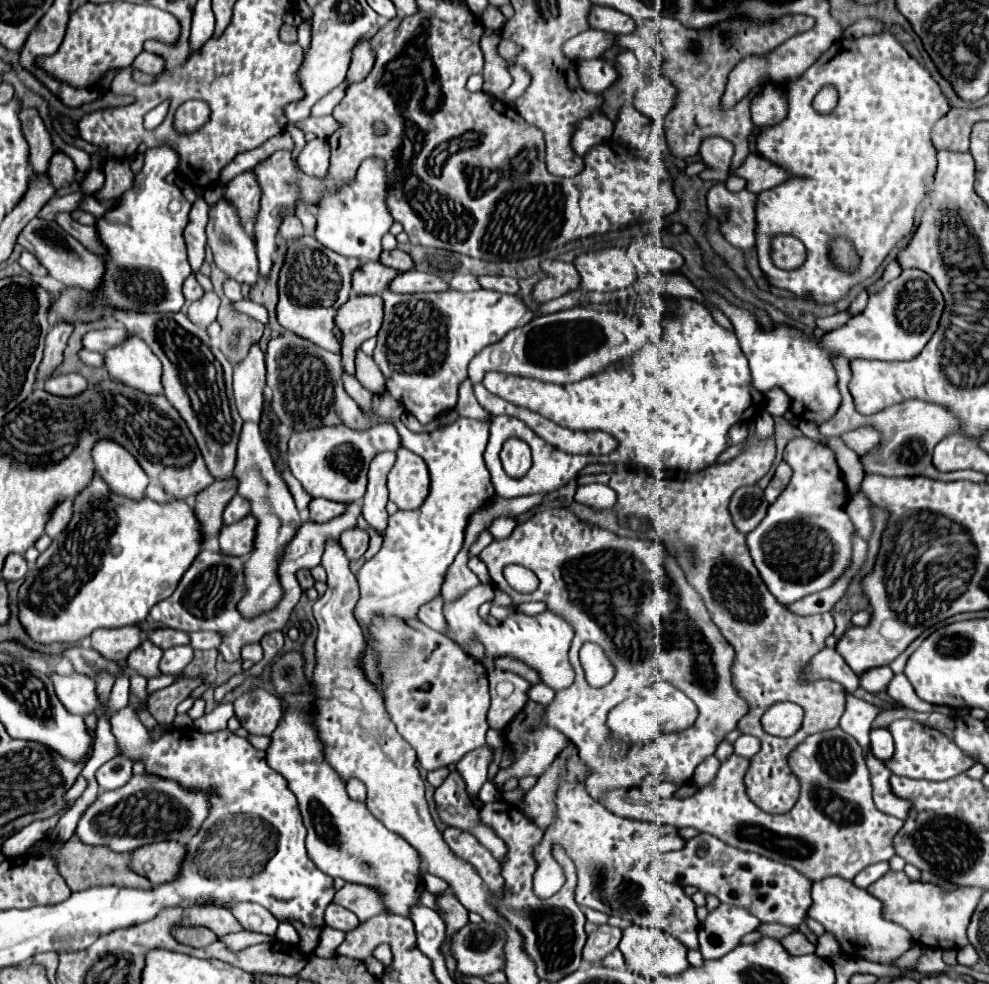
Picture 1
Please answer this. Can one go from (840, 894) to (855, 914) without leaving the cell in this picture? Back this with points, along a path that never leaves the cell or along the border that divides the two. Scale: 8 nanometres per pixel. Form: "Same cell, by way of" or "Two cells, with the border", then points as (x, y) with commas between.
Same cell, by way of (856, 907)

